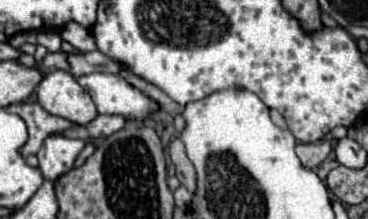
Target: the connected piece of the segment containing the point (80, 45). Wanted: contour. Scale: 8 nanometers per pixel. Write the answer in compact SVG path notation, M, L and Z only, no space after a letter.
M69 22L69 24L65 26L65 30L61 32L61 38L63 38L65 42L69 42L73 48L81 50L81 52L93 52L93 50L97 48L91 32L89 32L87 28L75 24L75 22Z

